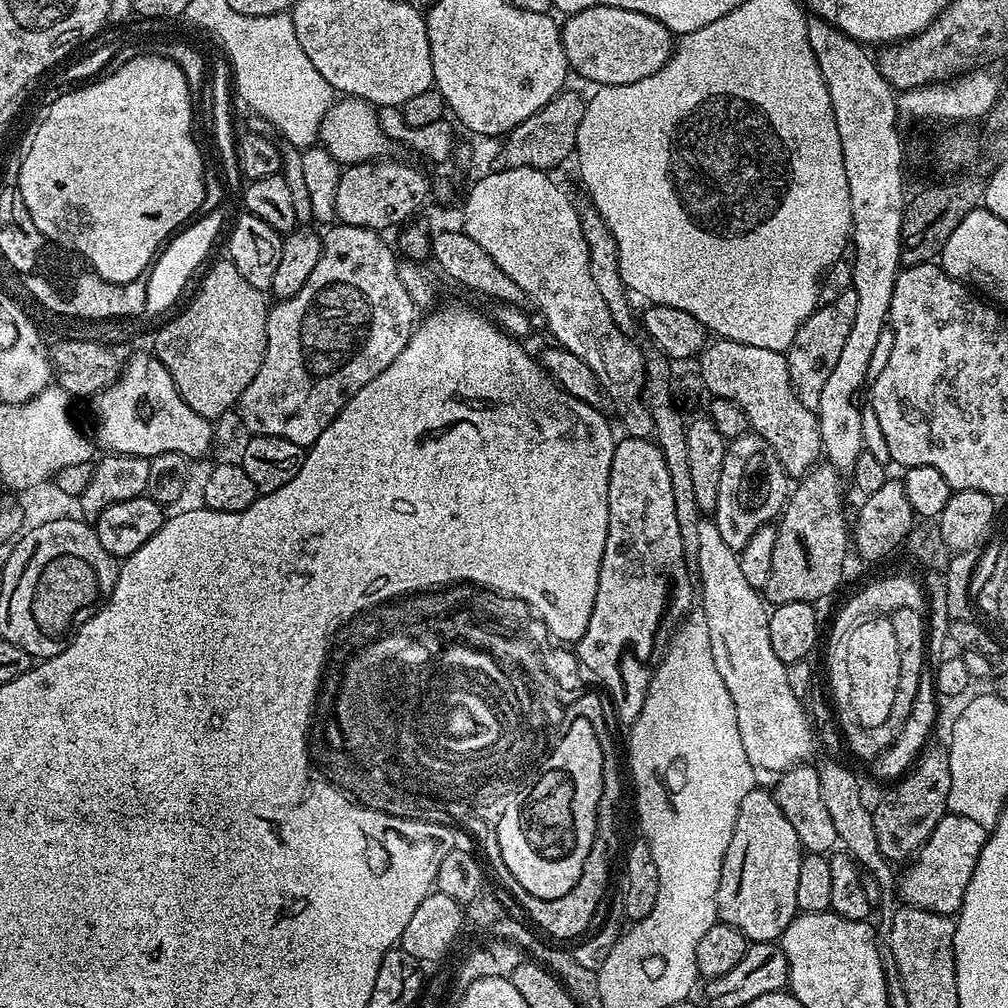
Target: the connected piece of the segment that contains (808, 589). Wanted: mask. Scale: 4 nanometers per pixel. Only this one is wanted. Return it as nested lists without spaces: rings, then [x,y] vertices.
[[[820,462],[799,477],[788,503],[779,513],[770,572],[762,589],[769,605],[786,602],[812,604],[828,596],[844,576],[844,559],[850,556],[850,520],[844,517],[844,484],[841,473]]]

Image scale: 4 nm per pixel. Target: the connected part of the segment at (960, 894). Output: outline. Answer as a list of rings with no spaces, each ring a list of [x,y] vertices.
[[[945,814],[934,826],[934,834],[921,846],[904,873],[898,876],[898,892],[905,905],[955,917],[960,911],[970,878],[978,866],[984,843],[990,835],[973,819]]]

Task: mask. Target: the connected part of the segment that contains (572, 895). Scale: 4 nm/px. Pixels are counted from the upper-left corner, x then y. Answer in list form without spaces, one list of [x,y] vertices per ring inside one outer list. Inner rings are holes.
[[[597,838],[590,846],[590,854],[586,854],[586,862],[582,862],[582,874],[578,874],[578,882],[574,882],[574,886],[570,886],[570,891],[562,894],[562,898],[550,898],[549,900],[536,898],[534,894],[524,893],[524,889],[521,889],[520,885],[516,884],[514,880],[510,880],[508,885],[503,888],[503,891],[507,895],[512,895],[524,907],[525,913],[523,912],[523,915],[545,937],[551,938],[556,942],[572,939],[572,941],[575,941],[577,938],[583,937],[593,927],[592,919],[595,918],[596,911],[599,910],[600,903],[603,902],[604,895],[608,892],[608,875],[611,872],[612,860],[608,857],[608,848],[603,844],[603,839]],[[588,927],[590,928],[587,930]],[[575,936],[580,937],[575,938]]]

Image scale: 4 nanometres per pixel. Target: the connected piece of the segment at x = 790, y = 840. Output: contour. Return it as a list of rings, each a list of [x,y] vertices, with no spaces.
[[[757,786],[742,798],[734,834],[724,855],[716,895],[719,923],[734,926],[749,942],[776,942],[798,915],[798,866],[802,849],[775,795]]]

